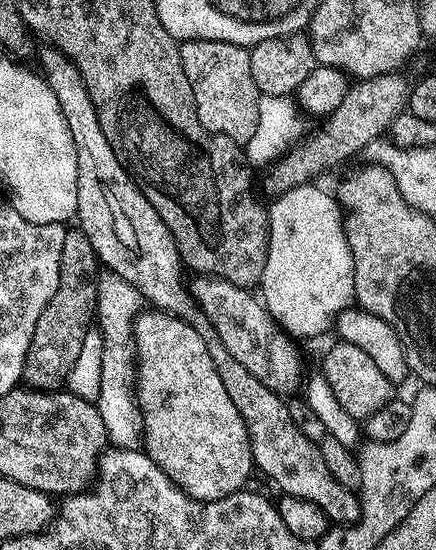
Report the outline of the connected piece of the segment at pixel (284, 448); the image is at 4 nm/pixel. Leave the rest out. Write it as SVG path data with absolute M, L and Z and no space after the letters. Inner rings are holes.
M48 51L44 57L42 76L48 82L50 91L54 91L54 99L58 99L58 107L66 119L66 127L70 127L70 139L74 139L74 151L78 155L78 207L75 220L78 222L78 228L86 235L86 239L90 239L90 247L94 247L97 262L107 272L117 273L119 277L126 279L126 283L130 283L144 296L149 306L171 313L173 317L181 317L187 325L194 327L194 331L198 331L198 335L202 335L202 343L206 343L206 351L210 351L210 359L214 359L214 367L226 387L226 395L230 395L234 407L238 407L238 415L242 415L242 423L246 423L253 466L259 472L261 469L281 489L279 491L281 494L306 499L320 507L329 522L337 526L357 524L360 520L359 496L353 490L342 487L342 483L338 483L338 479L330 475L330 470L326 467L326 459L322 459L320 454L319 444L306 439L306 435L298 431L294 419L290 419L288 401L274 390L268 390L257 376L246 371L245 367L242 367L242 364L226 351L225 344L218 337L218 331L211 326L206 315L193 301L189 288L184 281L182 283L180 275L182 262L178 255L178 247L174 243L174 235L170 235L170 227L162 223L162 215L158 215L158 211L150 207L146 195L142 195L142 191L131 175L124 170L118 155L114 155L106 135L102 135L102 125L98 123L94 105L81 81L78 69L68 57L63 57L55 51Z

